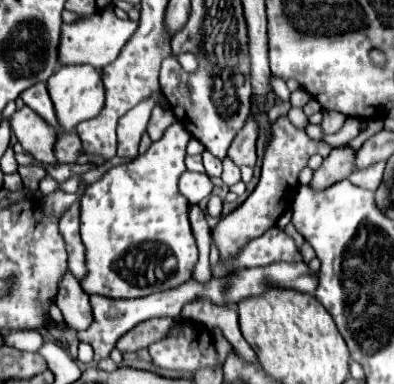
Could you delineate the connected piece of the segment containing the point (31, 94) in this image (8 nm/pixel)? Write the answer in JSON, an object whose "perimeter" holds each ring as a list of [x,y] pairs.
{"perimeter":[[[36,82],[36,86],[30,86],[28,90],[24,90],[20,94],[20,98],[24,100],[24,104],[28,108],[32,108],[36,114],[40,114],[44,120],[48,120],[56,130],[60,130],[60,126],[56,122],[54,106],[52,106],[52,100],[48,96],[48,90],[46,90],[44,82]]]}

